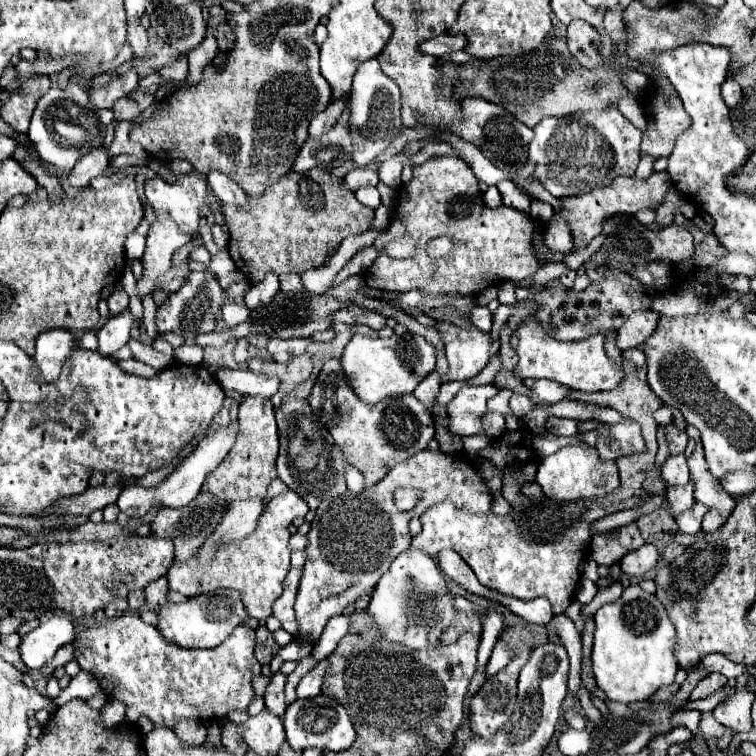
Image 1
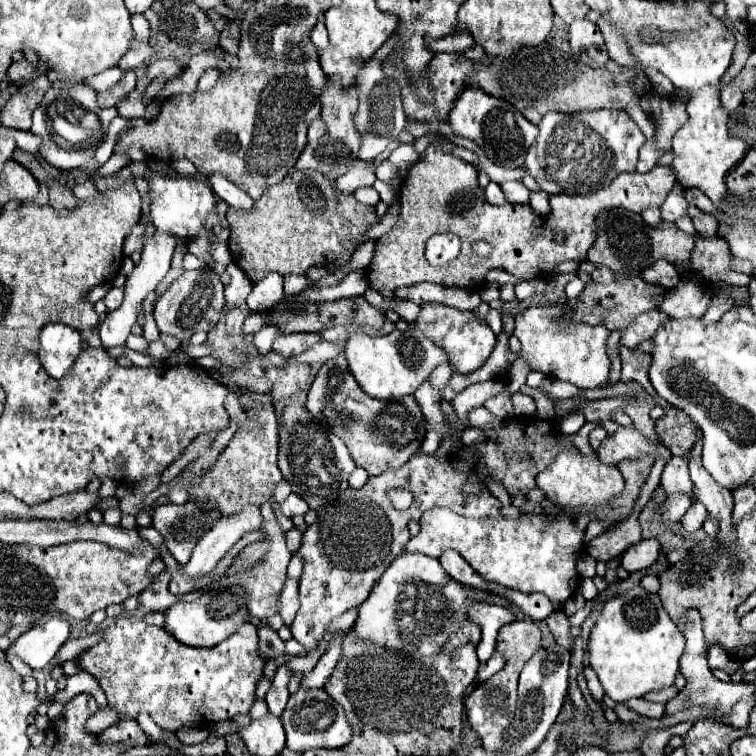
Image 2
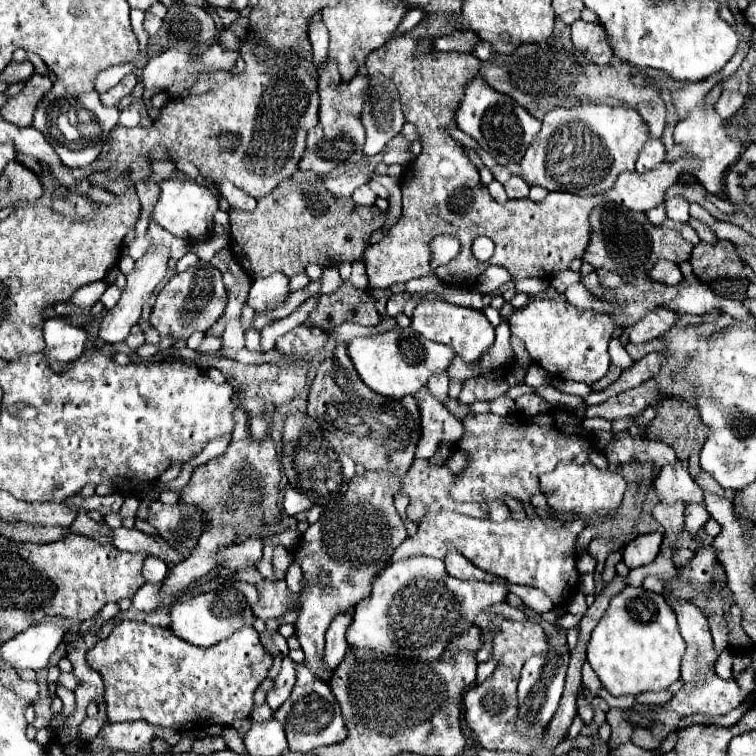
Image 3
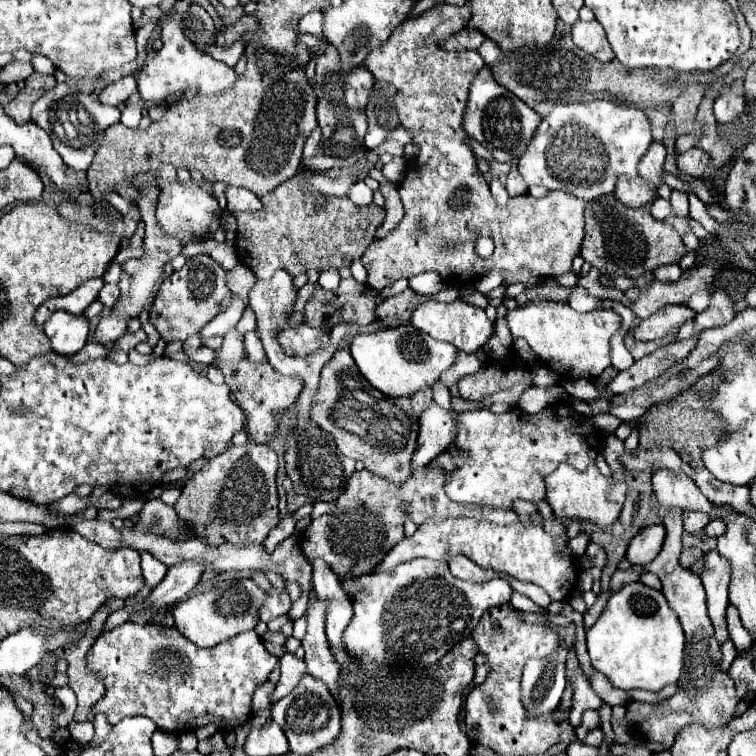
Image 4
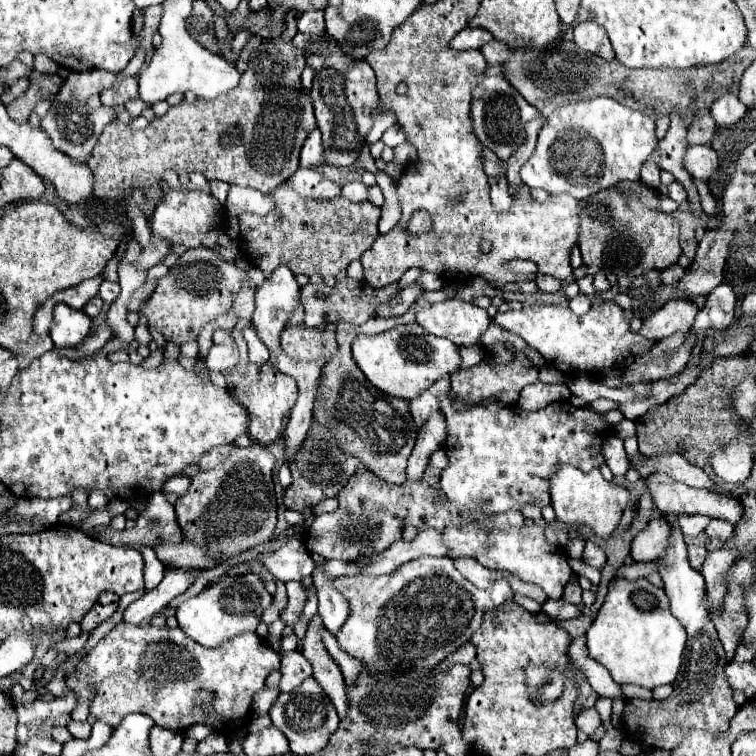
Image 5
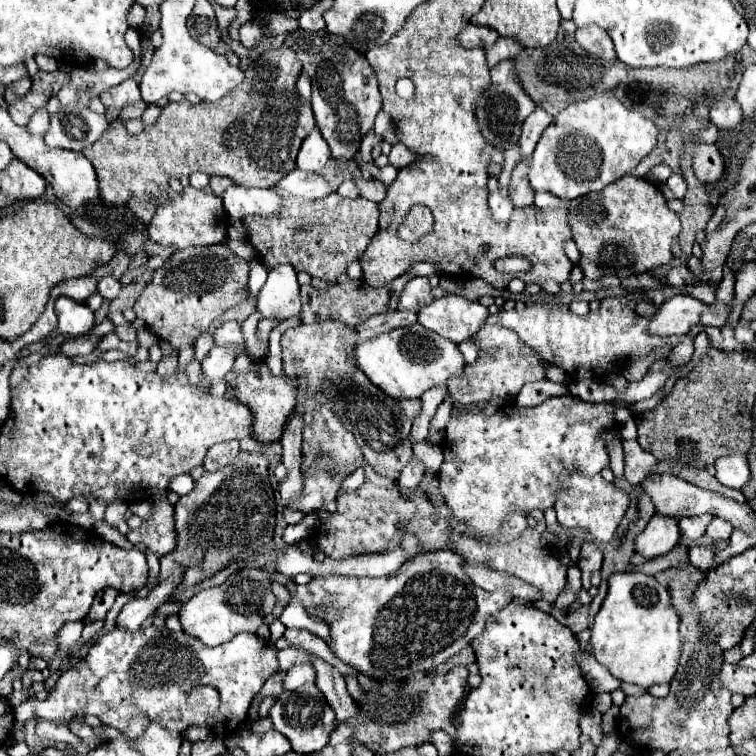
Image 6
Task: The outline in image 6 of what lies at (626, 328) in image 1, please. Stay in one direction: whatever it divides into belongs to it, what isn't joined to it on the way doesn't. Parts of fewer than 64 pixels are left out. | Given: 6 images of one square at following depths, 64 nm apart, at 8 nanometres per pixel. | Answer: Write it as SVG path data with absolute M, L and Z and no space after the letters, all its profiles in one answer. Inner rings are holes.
M672 296L652 316L648 334L652 336L682 336L698 324L700 312L708 306L692 296Z

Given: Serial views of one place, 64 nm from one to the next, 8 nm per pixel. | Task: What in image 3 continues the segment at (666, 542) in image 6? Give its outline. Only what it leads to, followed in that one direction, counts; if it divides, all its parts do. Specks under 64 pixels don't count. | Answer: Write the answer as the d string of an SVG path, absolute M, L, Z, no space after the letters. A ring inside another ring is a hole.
M654 532L654 534L644 534L634 538L622 552L622 560L624 564L632 570L638 566L646 566L648 562L652 562L658 556L662 544L662 534Z

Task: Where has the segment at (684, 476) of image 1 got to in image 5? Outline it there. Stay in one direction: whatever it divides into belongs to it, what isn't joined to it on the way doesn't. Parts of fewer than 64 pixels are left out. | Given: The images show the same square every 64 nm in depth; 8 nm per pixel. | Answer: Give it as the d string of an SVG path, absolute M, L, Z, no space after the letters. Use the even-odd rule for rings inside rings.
M652 474L646 478L654 504L662 514L704 514L710 518L722 518L732 524L742 520L742 504L734 498L716 496L710 490L686 486L672 480L668 474Z

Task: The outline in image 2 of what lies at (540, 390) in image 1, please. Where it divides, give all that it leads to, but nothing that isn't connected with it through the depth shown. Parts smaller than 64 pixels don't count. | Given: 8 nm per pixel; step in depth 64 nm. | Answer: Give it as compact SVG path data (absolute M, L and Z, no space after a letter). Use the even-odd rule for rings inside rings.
M546 378L546 382L540 384L540 388L542 388L542 392L552 394L552 398L556 398L556 400L576 398L582 392L574 384L568 384L568 382L562 382L562 380L556 380L556 378L552 378L552 382L550 382L550 378Z

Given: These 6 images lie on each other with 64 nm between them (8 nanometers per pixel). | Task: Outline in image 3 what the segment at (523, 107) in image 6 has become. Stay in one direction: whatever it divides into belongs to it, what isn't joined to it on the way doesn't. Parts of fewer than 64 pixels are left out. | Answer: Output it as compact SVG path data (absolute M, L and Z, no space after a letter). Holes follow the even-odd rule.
M474 78L466 86L464 98L456 110L456 126L468 136L472 136L502 166L520 164L524 152L528 150L528 144L532 144L536 134L540 132L540 120L532 118L510 96L492 90L488 84L484 84L482 78Z

